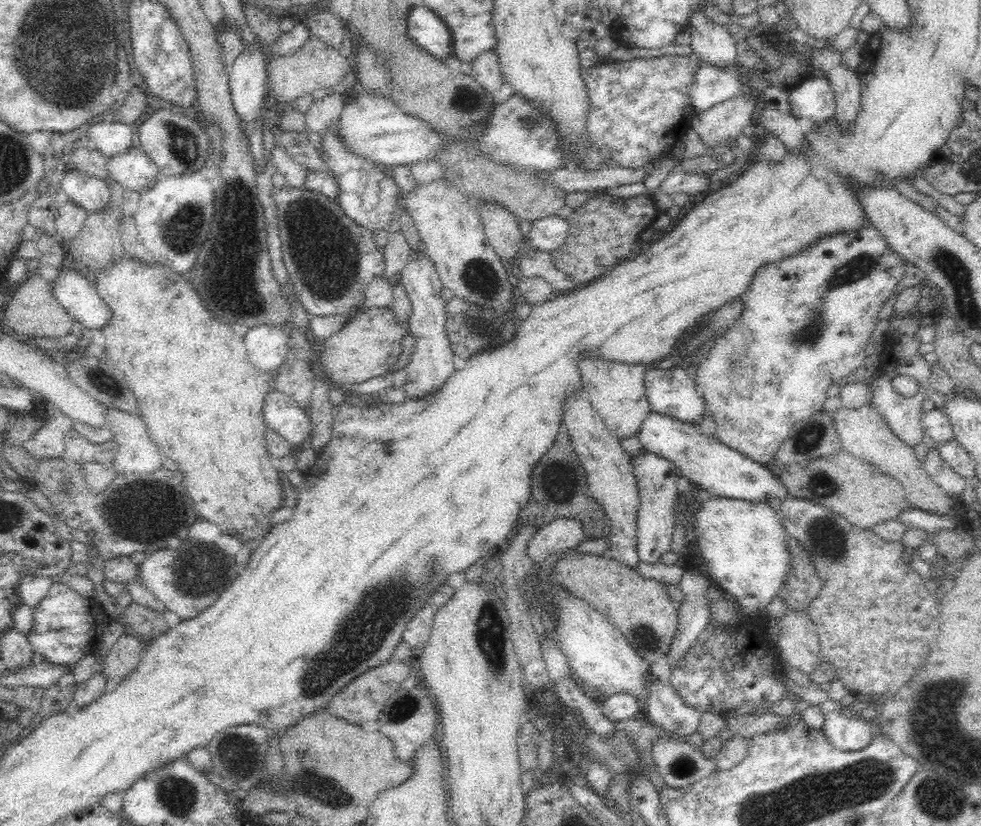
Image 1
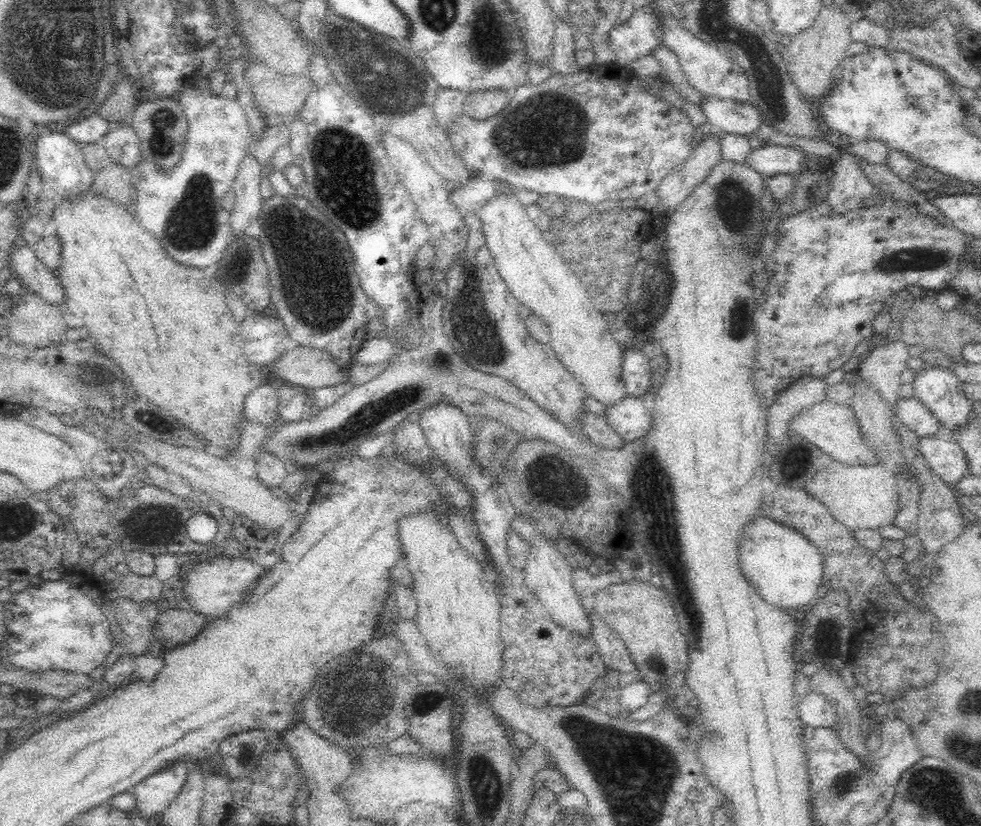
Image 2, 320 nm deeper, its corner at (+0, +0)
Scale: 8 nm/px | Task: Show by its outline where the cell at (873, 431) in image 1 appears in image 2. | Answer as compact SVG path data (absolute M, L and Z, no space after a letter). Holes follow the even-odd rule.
M825 399L811 408L802 410L800 414L792 416L788 424L789 436L798 436L806 442L812 442L814 447L830 458L834 458L834 461L838 460L838 462L850 464L850 466L854 466L854 464L876 465L878 463L874 451L870 451L864 443L856 416L847 403L840 405Z

